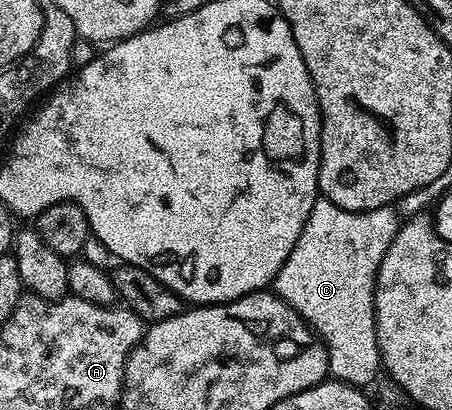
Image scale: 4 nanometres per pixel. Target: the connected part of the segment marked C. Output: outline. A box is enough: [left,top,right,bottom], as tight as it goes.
[272,196,400,388]

